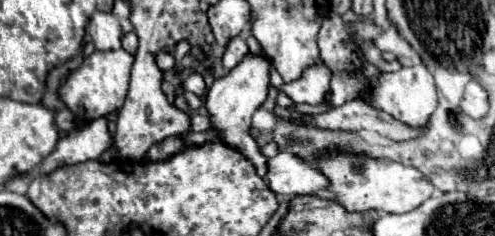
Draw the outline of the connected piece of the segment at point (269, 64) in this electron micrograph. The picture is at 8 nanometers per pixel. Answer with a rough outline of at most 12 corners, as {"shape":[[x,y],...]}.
{"shape":[[249,52],[205,96],[223,142],[267,178],[267,158],[251,138],[273,60]]}

